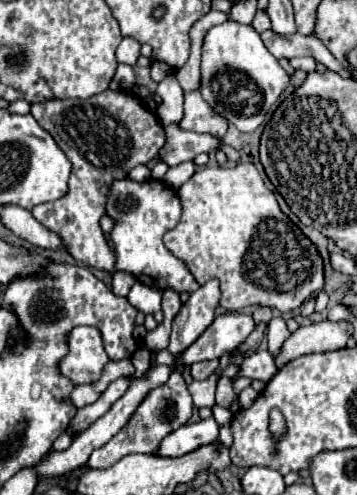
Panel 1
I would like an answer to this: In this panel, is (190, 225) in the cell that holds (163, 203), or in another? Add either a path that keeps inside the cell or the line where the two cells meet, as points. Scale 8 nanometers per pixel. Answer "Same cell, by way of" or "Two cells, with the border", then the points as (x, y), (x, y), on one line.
Two cells, with the border (176, 191), (181, 201), (181, 219), (176, 228), (169, 230), (164, 235), (163, 240), (165, 246), (177, 258), (184, 260), (187, 265)

